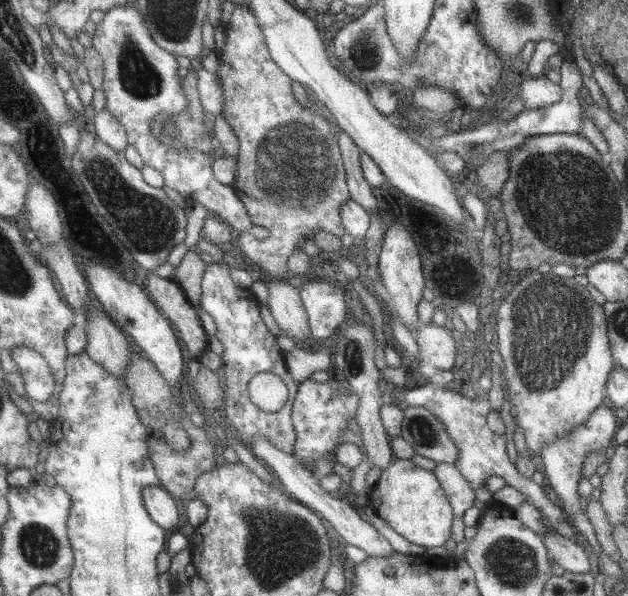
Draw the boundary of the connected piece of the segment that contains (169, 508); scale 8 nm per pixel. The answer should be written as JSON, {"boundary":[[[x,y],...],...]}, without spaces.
{"boundary":[[[164,486],[146,487],[143,498],[154,522],[170,533],[178,530],[181,510],[179,499],[170,495]]]}

